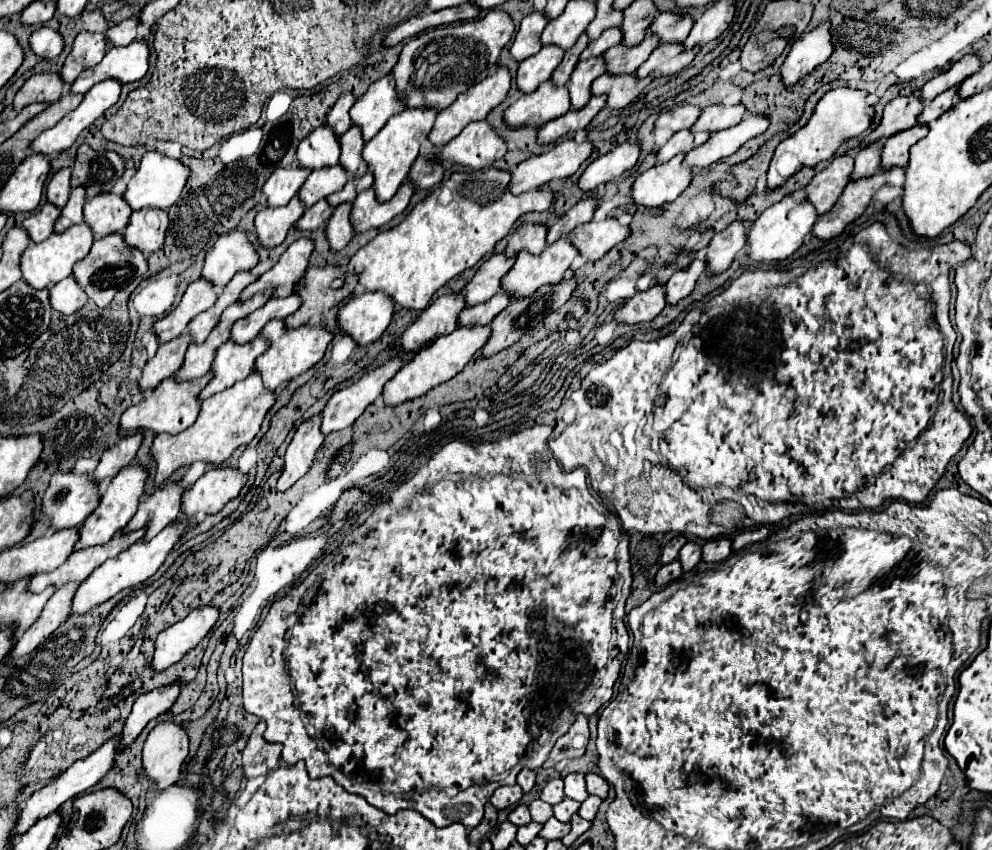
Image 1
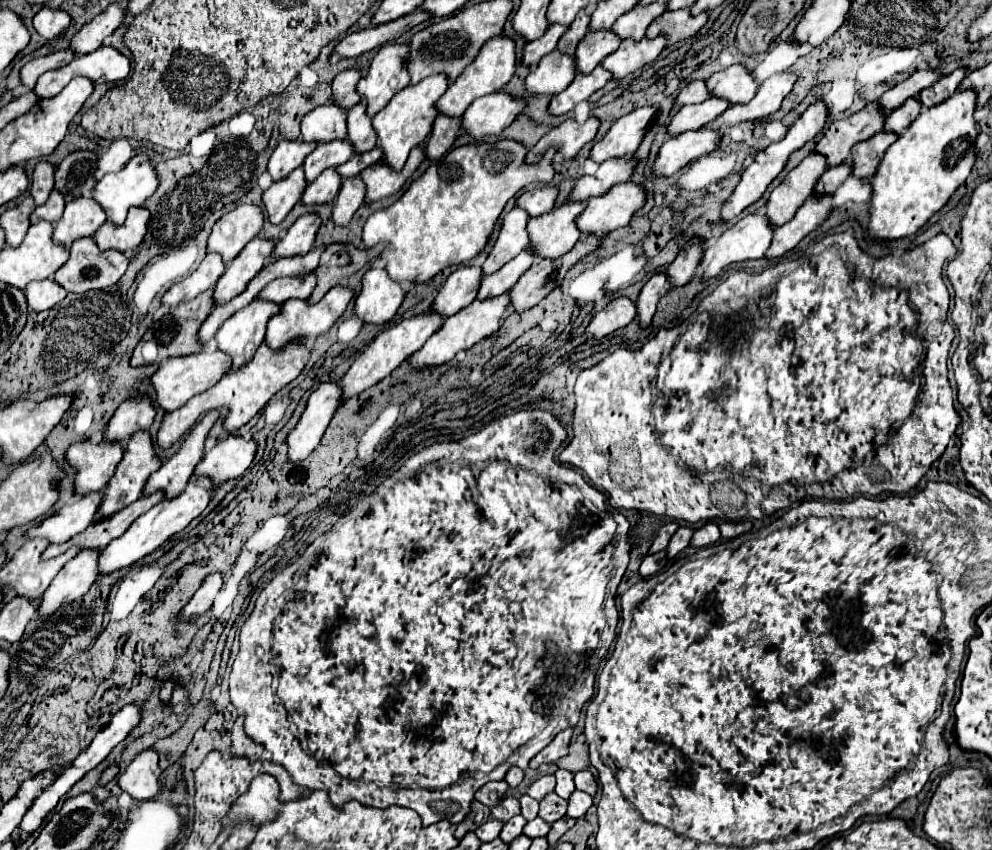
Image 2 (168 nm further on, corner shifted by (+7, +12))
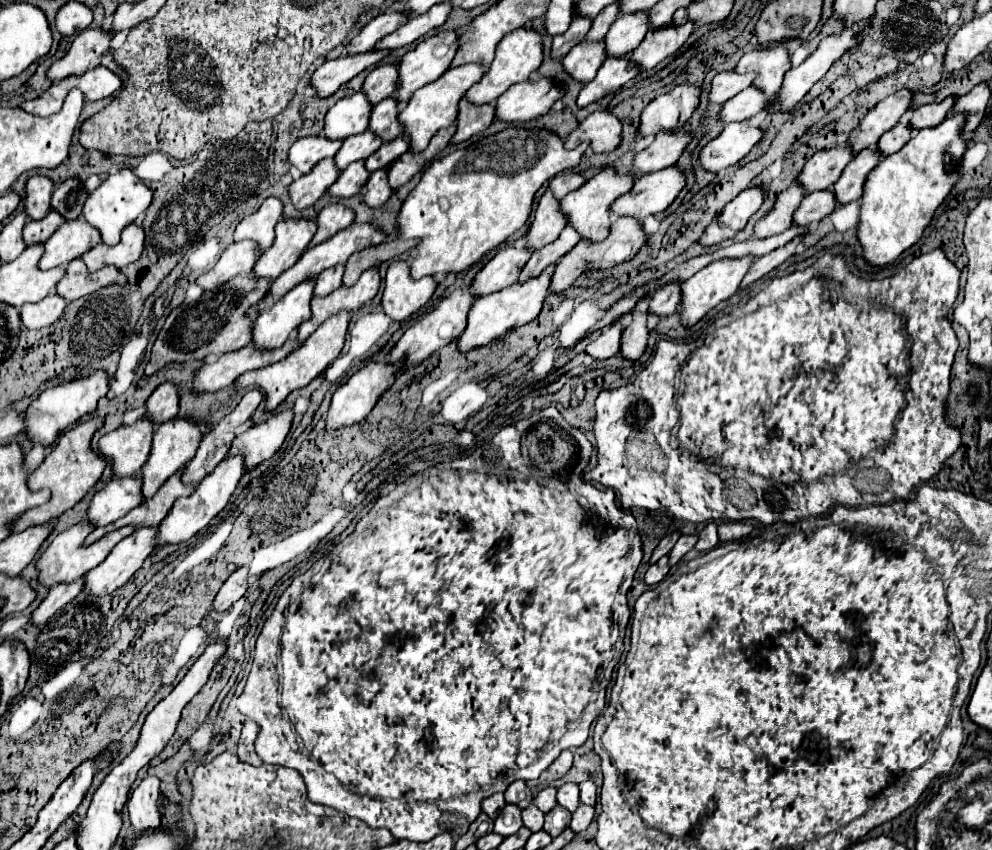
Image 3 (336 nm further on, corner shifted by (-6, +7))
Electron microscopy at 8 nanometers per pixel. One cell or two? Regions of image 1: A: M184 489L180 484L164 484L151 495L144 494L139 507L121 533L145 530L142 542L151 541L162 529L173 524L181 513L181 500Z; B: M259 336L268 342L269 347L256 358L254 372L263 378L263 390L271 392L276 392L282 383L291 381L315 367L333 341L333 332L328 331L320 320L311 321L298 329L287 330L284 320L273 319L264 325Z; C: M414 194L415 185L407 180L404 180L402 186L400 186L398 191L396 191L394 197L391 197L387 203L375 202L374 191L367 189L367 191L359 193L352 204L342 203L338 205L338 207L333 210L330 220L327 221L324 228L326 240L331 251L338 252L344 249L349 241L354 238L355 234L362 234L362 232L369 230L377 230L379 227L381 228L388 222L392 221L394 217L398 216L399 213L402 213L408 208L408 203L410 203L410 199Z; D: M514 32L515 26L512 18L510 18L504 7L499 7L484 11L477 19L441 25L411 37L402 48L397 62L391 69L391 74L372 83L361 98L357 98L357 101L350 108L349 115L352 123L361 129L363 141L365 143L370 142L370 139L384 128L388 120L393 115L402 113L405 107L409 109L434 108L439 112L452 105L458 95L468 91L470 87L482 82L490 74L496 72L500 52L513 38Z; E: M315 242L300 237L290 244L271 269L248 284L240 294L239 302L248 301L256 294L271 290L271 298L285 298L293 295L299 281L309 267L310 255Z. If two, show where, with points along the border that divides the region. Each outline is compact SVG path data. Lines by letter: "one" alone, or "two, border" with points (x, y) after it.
A: one
B: one
C: two, border (351, 204), (349, 221), (355, 233)
D: two, border (391, 73), (394, 80), (395, 93), (406, 106)
E: one

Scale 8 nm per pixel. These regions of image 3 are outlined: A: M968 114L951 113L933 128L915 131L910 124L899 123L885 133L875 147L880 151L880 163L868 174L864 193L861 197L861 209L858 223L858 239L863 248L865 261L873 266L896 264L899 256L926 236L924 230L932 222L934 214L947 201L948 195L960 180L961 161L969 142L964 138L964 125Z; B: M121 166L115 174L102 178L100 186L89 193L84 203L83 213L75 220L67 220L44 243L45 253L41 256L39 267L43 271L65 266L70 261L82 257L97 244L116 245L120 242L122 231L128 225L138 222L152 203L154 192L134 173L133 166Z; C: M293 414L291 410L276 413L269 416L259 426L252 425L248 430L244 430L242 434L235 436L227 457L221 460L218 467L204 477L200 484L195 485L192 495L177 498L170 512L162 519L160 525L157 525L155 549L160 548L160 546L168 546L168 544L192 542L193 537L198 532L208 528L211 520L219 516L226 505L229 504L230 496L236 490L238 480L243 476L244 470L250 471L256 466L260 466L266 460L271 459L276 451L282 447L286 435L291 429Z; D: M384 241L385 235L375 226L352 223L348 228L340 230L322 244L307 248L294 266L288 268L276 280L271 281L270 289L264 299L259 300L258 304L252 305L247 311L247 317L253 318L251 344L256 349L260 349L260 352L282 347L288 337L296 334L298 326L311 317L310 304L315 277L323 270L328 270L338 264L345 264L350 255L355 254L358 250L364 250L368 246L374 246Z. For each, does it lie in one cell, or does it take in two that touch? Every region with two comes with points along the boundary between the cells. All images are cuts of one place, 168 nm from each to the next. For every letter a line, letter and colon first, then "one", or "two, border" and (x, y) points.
A: two, border (916, 132), (902, 147), (881, 157)
B: two, border (82, 214), (99, 232), (101, 242)
C: two, border (227, 456), (239, 454), (244, 459), (246, 469)
D: two, border (314, 279), (310, 277), (301, 280), (285, 292), (269, 308), (260, 311), (254, 318)

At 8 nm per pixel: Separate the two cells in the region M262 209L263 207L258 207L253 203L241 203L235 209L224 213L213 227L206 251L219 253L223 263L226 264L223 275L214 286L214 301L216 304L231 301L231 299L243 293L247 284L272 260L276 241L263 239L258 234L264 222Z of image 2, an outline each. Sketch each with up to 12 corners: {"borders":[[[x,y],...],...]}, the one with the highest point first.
{"borders":[[[241,203],[213,227],[206,251],[231,264],[260,233],[262,209]],[[257,234],[214,286],[231,301],[272,260],[276,241]]]}

